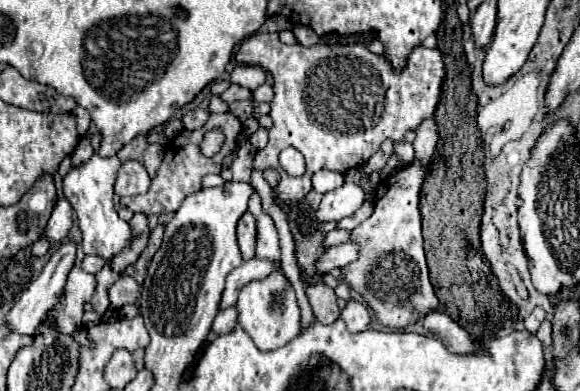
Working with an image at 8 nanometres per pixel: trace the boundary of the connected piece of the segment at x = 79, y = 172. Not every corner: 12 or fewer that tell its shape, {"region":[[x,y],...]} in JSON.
{"region":[[117,158],[63,178],[83,252],[107,262],[133,240],[113,204]]}

